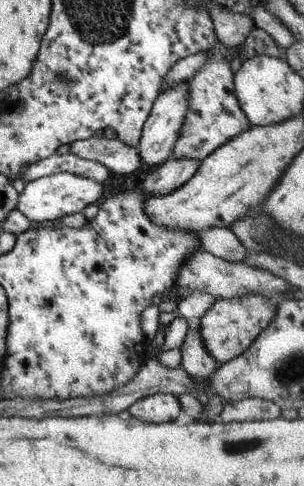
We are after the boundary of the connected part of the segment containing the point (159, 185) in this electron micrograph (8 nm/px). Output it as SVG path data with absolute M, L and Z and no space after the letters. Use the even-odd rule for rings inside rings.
M170 157L157 169L147 173L142 181L143 191L147 196L164 196L180 188L197 171L196 160Z

